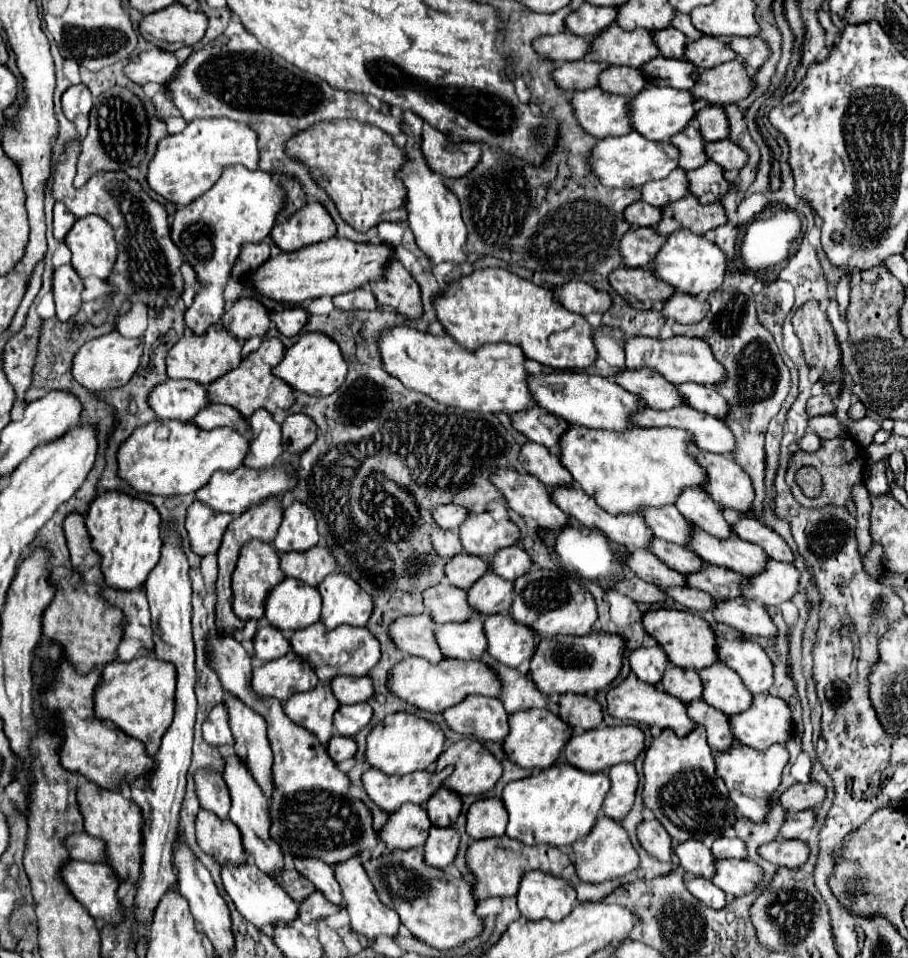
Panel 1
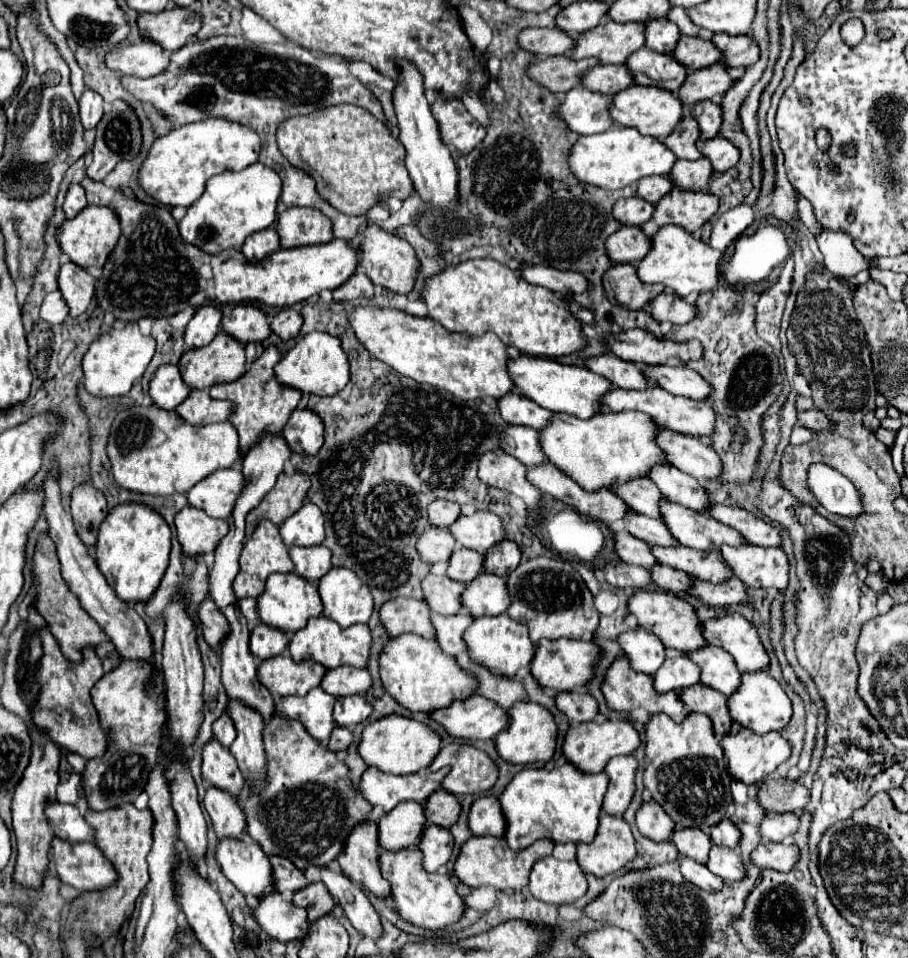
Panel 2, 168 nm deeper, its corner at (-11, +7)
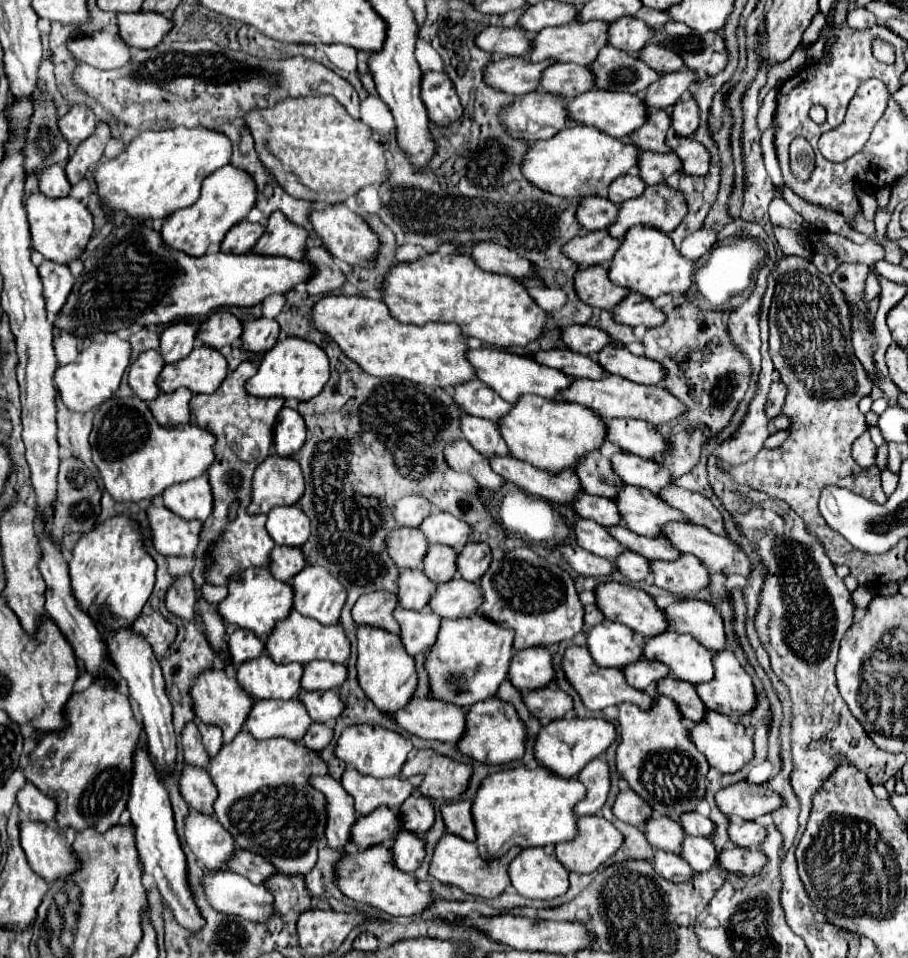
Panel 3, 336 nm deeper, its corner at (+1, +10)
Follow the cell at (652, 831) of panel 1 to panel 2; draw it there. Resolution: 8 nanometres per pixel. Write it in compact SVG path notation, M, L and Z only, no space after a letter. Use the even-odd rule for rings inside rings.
M655 800L645 802L639 808L635 822L639 832L653 842L671 840L671 834L675 830L675 822L671 822L671 818L665 814L665 810L661 810L661 806Z

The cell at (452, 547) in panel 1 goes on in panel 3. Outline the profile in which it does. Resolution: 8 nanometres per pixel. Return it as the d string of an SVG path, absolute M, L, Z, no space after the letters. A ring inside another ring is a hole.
M409 527L393 529L387 535L385 543L387 543L389 557L399 569L419 567L429 547L425 535L419 529L409 529Z

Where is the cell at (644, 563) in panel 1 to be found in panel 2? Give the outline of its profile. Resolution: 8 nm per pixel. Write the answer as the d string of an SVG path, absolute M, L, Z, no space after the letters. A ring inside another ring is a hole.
M623 530L615 532L615 550L625 564L635 564L643 568L651 568L657 564L657 558L651 552L651 546Z

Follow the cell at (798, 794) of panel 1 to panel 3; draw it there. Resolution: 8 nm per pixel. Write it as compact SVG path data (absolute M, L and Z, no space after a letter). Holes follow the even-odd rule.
M745 781L717 791L715 801L721 813L725 813L727 817L737 815L745 821L753 821L765 813L771 813L783 803L779 795L767 791L761 785L747 785Z

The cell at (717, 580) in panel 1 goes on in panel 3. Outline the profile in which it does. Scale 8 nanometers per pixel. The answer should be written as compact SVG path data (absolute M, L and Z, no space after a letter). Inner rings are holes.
M619 525L619 527L609 527L607 529L611 533L611 537L615 537L623 547L627 547L633 553L639 553L647 559L667 559L673 561L677 559L681 553L669 543L669 539L665 537L643 537L637 535L633 531L629 531L627 527Z

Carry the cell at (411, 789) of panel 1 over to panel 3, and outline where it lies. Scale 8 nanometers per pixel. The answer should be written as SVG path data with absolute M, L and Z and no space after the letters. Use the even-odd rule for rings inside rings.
M349 765L343 773L341 785L355 799L357 815L369 815L381 805L399 809L403 801L413 793L413 787L416 788L421 784L423 775L413 776L409 781L399 777L373 779L369 775L359 775L359 771L355 771L355 767Z

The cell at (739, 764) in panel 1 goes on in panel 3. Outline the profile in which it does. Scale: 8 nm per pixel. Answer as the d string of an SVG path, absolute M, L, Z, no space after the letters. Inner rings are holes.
M705 711L703 721L699 725L691 725L689 737L695 747L707 757L709 765L721 773L735 773L753 759L753 737L745 731L743 723L735 723L727 715Z

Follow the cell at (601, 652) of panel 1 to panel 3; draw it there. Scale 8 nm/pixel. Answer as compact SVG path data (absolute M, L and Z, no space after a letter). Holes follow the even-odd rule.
M545 647L517 651L509 665L509 681L519 691L547 687L553 681L551 653Z

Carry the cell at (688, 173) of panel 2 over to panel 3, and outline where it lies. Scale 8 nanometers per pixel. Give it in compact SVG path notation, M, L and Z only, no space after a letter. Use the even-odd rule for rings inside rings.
M641 151L639 153L639 177L645 181L645 185L657 185L663 183L669 175L681 171L681 161L675 153L651 153Z

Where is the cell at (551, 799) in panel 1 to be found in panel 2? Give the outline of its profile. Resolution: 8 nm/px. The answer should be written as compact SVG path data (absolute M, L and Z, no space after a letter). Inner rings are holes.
M571 762L555 766L553 770L527 768L527 770L517 772L515 778L505 788L505 792L499 796L499 802L503 806L503 814L507 818L505 838L507 838L509 848L511 850L523 850L539 838L551 838L557 844L565 844L569 840L575 844L577 842L591 842L597 834L597 822L599 822L605 790L607 790L607 774L605 772L587 774L587 772L577 770Z

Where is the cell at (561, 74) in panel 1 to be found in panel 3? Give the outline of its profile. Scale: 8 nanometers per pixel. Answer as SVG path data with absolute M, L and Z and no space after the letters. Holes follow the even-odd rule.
M503 57L491 61L483 69L483 77L485 83L497 91L511 93L511 95L525 95L539 87L543 69L553 63L555 61L533 63L527 57Z

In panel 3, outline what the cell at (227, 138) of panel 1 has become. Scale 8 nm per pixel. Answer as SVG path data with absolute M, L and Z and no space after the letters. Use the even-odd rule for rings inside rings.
M173 127L167 131L139 133L125 147L123 153L101 163L93 171L93 179L97 183L99 203L103 205L109 223L115 223L115 217L119 211L125 211L127 217L137 219L137 221L141 221L141 219L163 219L163 217L175 213L177 209L193 205L199 199L199 189L201 189L203 179L207 175L211 175L215 169L227 165L229 157L231 157L231 141L223 133L215 133L215 131L205 129L205 127L193 127L193 129Z

